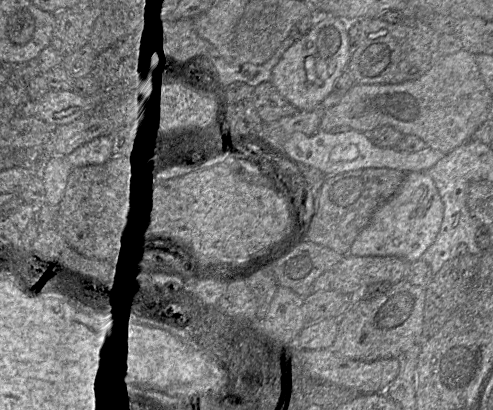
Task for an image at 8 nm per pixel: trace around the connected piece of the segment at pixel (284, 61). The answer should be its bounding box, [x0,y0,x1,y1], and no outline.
[270,14,350,111]

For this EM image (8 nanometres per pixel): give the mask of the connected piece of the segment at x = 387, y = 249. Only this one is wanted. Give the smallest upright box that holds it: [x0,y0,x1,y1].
[349,171,444,263]

